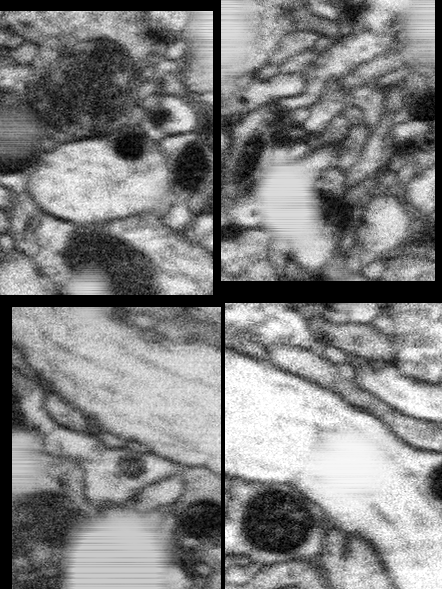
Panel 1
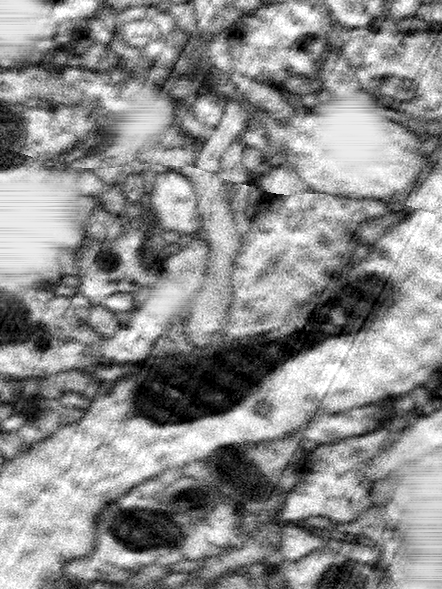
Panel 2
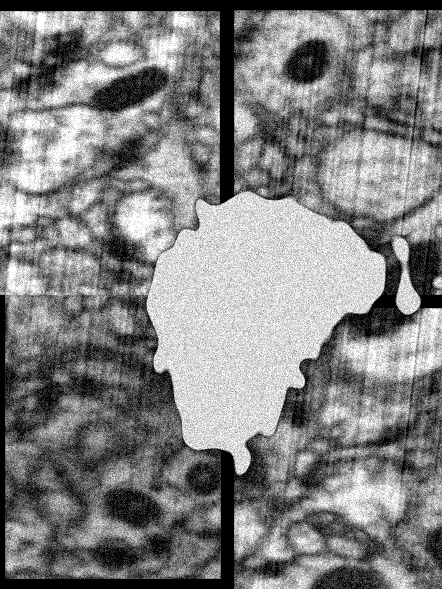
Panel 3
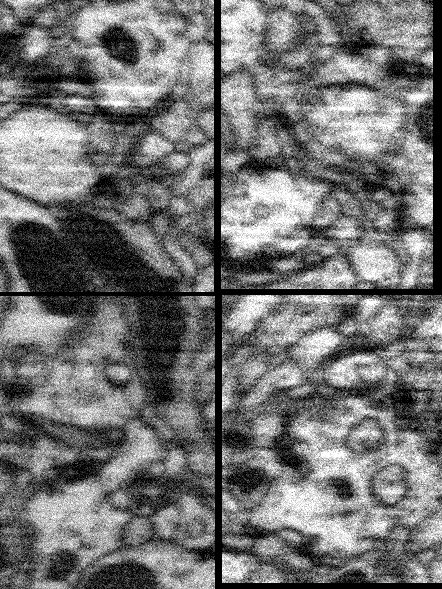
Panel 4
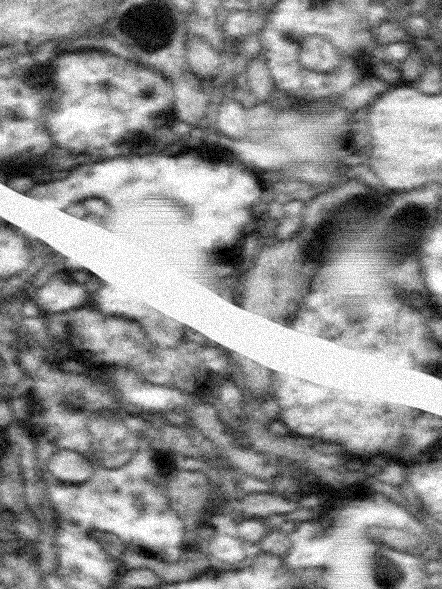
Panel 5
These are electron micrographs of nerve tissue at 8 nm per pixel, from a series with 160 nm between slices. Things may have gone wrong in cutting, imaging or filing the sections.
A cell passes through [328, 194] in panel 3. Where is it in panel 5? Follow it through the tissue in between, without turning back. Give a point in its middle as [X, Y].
[419, 139]

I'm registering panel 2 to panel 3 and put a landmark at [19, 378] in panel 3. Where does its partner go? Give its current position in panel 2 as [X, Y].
[10, 395]

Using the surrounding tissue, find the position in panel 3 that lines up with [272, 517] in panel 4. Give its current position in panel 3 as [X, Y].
[190, 507]

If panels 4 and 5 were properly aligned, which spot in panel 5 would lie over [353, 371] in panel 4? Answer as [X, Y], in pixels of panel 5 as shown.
[78, 403]

